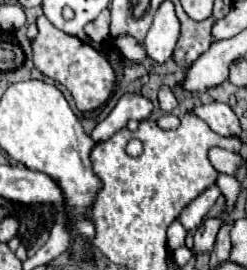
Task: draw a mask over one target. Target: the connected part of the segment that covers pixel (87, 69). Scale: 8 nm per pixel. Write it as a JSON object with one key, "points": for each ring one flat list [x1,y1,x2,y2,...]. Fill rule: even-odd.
{"points":[[45,16,37,18,37,28,39,28,39,34,33,40,35,68,41,74,59,82,61,86,65,86,71,92,77,110,87,112,103,106,115,86,115,72,107,62,107,58,101,52,97,52,93,46,81,42,79,38,57,30]]}

